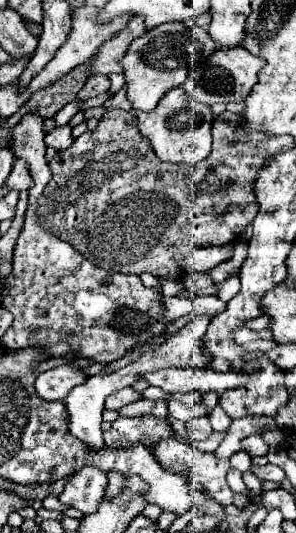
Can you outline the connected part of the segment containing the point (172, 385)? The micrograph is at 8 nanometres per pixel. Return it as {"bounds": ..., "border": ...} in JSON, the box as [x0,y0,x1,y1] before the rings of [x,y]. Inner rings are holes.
{"bounds":[140,369,246,395],"border":[[[160,369],[146,375],[140,375],[140,379],[148,381],[148,385],[160,387],[166,393],[186,393],[186,391],[216,391],[222,395],[230,387],[238,387],[246,383],[244,375],[238,375],[234,371],[228,373],[216,373],[212,369]]]}

